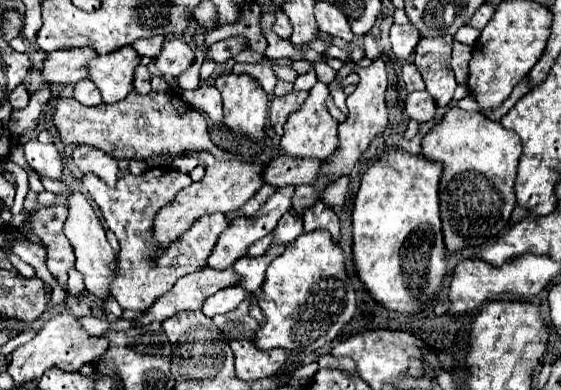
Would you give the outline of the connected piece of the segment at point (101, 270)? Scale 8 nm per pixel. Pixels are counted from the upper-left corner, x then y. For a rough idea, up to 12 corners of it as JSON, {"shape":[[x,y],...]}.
{"shape":[[42,178],[68,200],[64,234],[86,290],[100,300],[116,270],[90,200],[64,180]]}

